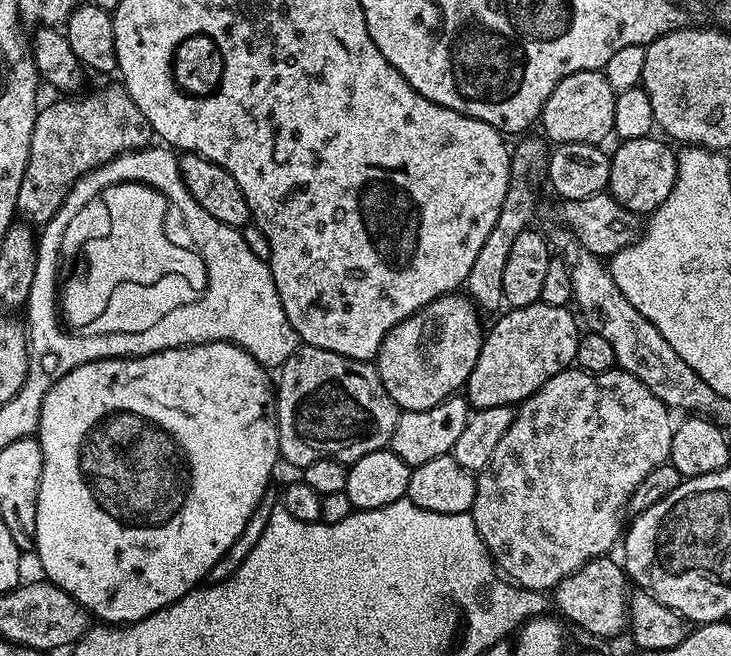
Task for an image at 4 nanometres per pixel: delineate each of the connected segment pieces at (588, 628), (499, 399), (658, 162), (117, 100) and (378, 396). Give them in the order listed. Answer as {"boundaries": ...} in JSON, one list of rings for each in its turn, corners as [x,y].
{"boundaries":[[[[607,554],[586,562],[580,569],[574,570],[568,577],[562,578],[554,589],[554,595],[556,595],[556,600],[554,596],[554,608],[557,608],[555,611],[569,625],[571,625],[570,623],[577,624],[582,631],[589,632],[592,636],[601,636],[604,640],[610,639],[611,636],[620,636],[623,632],[625,635],[630,624],[630,581],[628,573],[617,561],[615,564],[611,558],[612,556]]],[[[536,301],[530,306],[503,311],[485,335],[478,362],[471,371],[464,392],[469,405],[475,410],[508,407],[524,403],[554,374],[571,367],[576,359],[581,338],[578,324],[567,305],[550,306]]],[[[649,134],[617,143],[616,153],[613,151],[610,156],[607,191],[619,204],[626,206],[626,210],[637,214],[650,214],[662,206],[676,181],[676,152],[668,149],[663,139],[655,140],[654,137]]],[[[115,83],[106,85],[101,92],[96,92],[85,100],[56,98],[60,100],[45,108],[43,105],[37,111],[34,134],[30,134],[30,162],[26,162],[26,175],[22,178],[22,187],[18,189],[18,213],[29,225],[50,224],[56,217],[56,212],[64,205],[69,188],[87,172],[110,163],[115,156],[123,156],[125,152],[138,152],[153,143],[154,133],[142,110],[138,110],[123,83]]],[[[297,347],[296,353],[279,369],[280,384],[275,385],[276,425],[281,457],[302,470],[318,458],[334,458],[338,462],[352,465],[358,458],[371,452],[387,449],[392,443],[394,426],[398,426],[401,409],[386,394],[379,374],[371,363],[351,360],[342,354],[334,354],[321,348]]]]}

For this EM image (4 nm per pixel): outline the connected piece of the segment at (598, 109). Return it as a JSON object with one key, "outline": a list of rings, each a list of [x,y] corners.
{"outline":[[[603,71],[570,74],[562,78],[562,82],[554,86],[554,94],[546,98],[546,106],[540,112],[539,127],[544,127],[543,135],[553,145],[570,142],[603,145],[604,139],[608,135],[611,137],[614,132],[617,95],[618,93],[612,89]]]}

